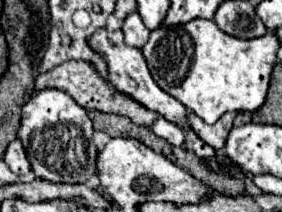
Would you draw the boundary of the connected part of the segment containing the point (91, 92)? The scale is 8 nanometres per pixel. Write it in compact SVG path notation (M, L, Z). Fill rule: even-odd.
M65 61L63 65L57 65L55 69L49 69L45 73L39 73L35 77L35 91L43 91L43 89L63 89L65 93L69 93L83 109L97 109L97 111L103 111L103 113L115 113L115 115L123 115L123 117L129 117L133 123L137 125L145 125L145 127L151 127L153 121L159 119L157 113L145 109L143 105L135 103L131 97L115 91L105 79L101 79L95 71L93 65L85 63L85 61Z

